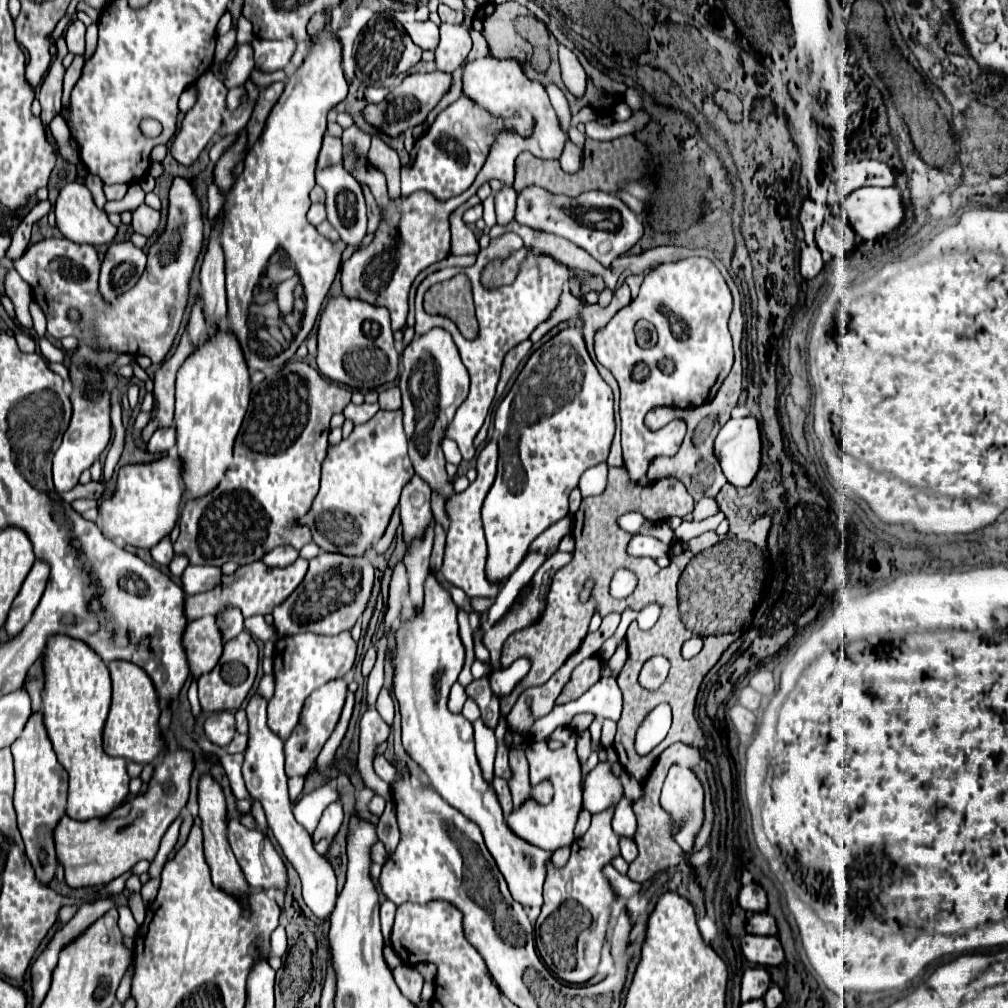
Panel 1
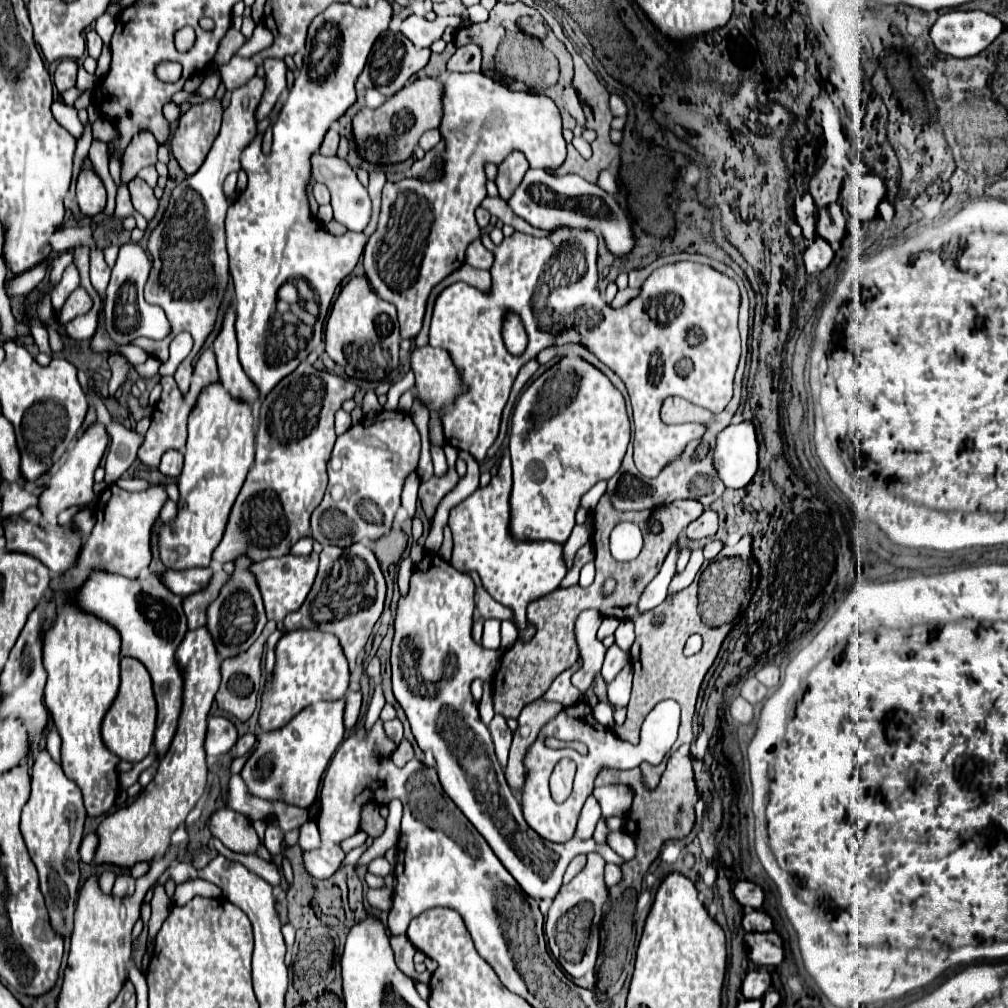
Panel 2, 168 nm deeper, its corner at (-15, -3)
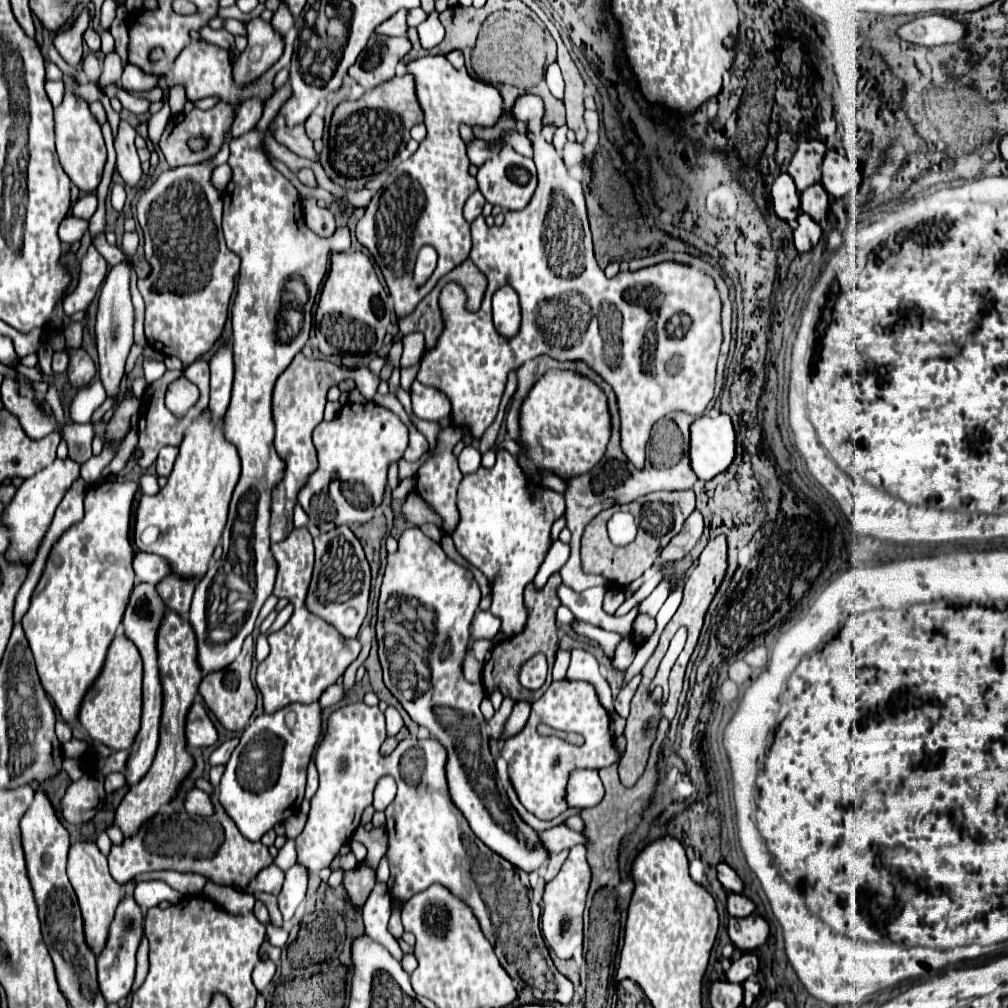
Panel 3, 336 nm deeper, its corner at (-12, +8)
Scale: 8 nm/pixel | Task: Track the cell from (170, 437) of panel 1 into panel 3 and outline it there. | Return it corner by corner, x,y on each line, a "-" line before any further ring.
164,446
158,454
158,460
156,460
156,472
158,476
168,476
172,472
172,466
174,466
174,460
178,456
178,448
172,448
172,446

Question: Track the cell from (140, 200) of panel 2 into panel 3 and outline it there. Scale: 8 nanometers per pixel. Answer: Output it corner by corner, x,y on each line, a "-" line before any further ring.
120,120
120,128
118,128
118,138
114,140
116,146
116,168
124,180
126,188
138,188
140,180
142,180
142,168
140,168
140,160
138,160
138,152
134,146
134,138
136,138
136,130

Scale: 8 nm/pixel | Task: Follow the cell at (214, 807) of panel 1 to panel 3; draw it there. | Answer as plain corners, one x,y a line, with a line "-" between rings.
266,958
266,960
258,960
258,964
254,966
254,972
252,972
252,980
254,980
254,986
258,988
258,992
262,994
266,990
266,986
270,984
272,976
276,972
276,964

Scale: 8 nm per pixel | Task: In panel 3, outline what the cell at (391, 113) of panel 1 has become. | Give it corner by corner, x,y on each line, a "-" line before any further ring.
412,74
394,76
392,80
368,90
360,100
344,100
336,106
330,122
330,160
332,166
350,178
384,172
396,162
400,150
410,140
410,128
424,122
424,112
416,96

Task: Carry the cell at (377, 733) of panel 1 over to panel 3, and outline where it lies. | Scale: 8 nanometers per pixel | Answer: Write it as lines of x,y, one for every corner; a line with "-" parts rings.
388,706
388,710
384,712
386,720
386,731
388,736
396,736
398,730
404,726
402,716
398,714
398,710
394,706

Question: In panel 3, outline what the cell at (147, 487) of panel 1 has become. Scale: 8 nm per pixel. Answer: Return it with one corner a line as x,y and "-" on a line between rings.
120,478
88,488
82,522
68,528
54,544
30,608
22,618
46,694
54,700
64,722
74,726
74,738
90,746
92,738
76,728
76,722
86,692
104,668
108,646
122,622
126,600
134,586
132,560
136,548
130,546
130,520
138,490
138,482

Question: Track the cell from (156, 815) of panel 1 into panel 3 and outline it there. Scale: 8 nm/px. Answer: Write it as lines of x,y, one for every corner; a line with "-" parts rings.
168,612
164,618
164,626
160,626
160,678
164,686
164,710
162,710
162,724
160,724
160,746
156,758
148,770
148,774
128,790
124,800
114,812
114,824
122,830
124,838
132,838
144,822
154,818
162,804
172,802
176,798
178,788
186,780
186,776
194,770
194,758
186,750
186,716
194,698
198,694
198,686
204,678
200,662
198,662
198,646
196,634
192,624
176,612

